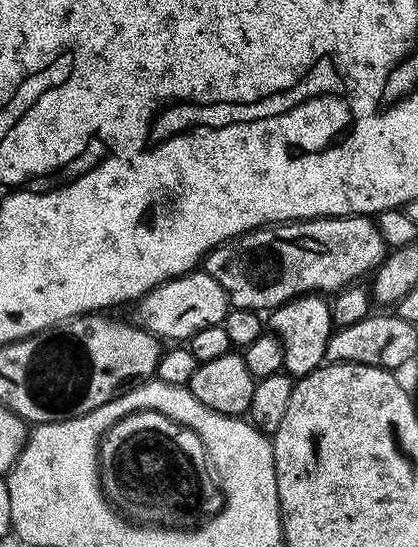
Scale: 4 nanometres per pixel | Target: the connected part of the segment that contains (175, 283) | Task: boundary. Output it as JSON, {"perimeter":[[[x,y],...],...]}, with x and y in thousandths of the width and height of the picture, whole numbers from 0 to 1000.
{"perimeter":[[[474,490],[452,501],[435,501],[428,508],[402,512],[368,530],[356,530],[352,537],[330,547],[325,565],[330,565],[328,594],[337,596],[342,603],[352,603],[356,611],[368,612],[371,618],[380,622],[400,622],[397,618],[416,618],[407,622],[450,622],[462,611],[478,607],[478,600],[531,594],[541,572],[555,561],[536,527],[526,527],[526,519],[517,519],[517,512],[507,512],[507,505],[498,505],[490,492]]]}

